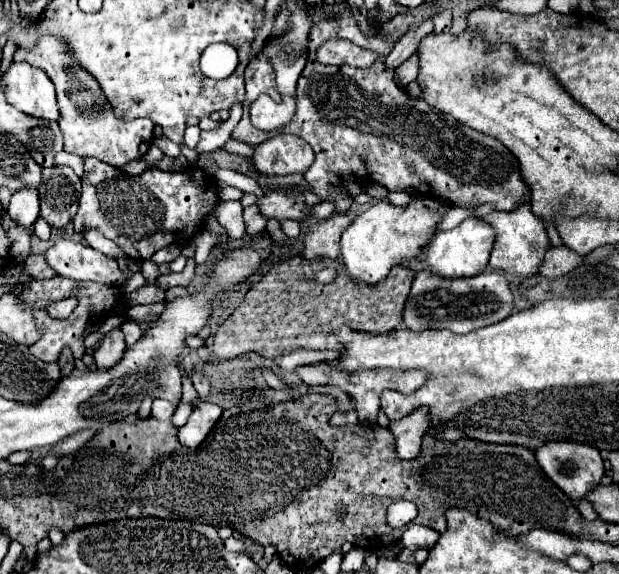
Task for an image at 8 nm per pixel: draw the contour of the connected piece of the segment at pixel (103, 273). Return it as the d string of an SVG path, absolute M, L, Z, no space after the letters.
M56 241L46 251L46 261L58 275L74 281L96 281L104 285L122 285L126 275L120 271L116 259L78 241Z

